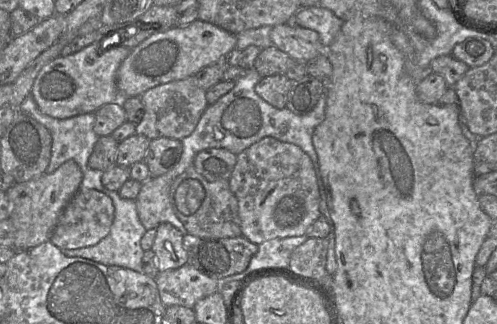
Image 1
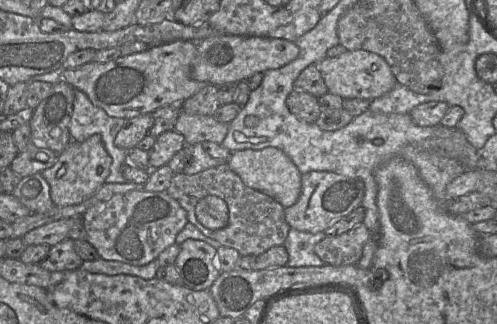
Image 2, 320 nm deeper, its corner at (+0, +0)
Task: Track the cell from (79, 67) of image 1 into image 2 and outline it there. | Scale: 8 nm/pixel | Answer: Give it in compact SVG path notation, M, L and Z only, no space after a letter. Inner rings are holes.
M179 40L152 46L146 51L122 56L107 63L89 62L75 69L65 69L62 81L83 92L109 116L130 119L152 114L162 107L181 106L207 85L213 85L192 77L196 45L197 42Z

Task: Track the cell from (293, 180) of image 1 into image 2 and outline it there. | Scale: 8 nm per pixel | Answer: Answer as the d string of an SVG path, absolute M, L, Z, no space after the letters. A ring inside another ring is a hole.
M327 171L302 174L301 194L298 201L285 208L285 219L292 229L316 234L324 232L339 219L362 206L365 185L361 179Z

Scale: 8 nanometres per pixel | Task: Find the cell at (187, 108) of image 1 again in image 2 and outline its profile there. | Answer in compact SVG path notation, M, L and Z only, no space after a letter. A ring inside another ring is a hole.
M181 110L174 131L183 135L186 145L204 141L221 144L228 133L228 124L217 121L213 116L190 114Z

